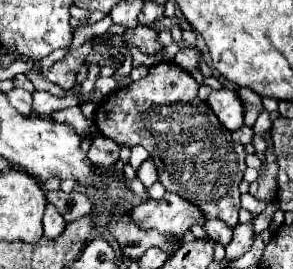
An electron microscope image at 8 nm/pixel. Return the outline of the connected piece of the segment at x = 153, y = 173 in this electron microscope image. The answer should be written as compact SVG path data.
M148 158L137 170L137 177L141 182L156 182L158 180L157 169L152 159Z

